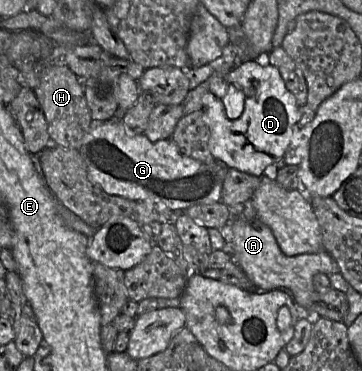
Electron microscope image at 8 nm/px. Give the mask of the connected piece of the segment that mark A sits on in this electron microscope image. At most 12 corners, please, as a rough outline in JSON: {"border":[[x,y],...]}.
{"border":[[231,217],[231,257],[255,290],[288,291],[309,311],[334,258],[286,256],[259,220]]}

